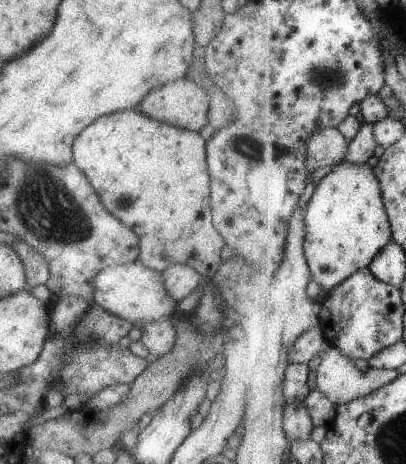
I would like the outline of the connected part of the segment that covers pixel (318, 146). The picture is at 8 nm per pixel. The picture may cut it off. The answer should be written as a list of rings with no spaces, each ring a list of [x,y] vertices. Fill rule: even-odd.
[[[338,128],[317,131],[307,143],[307,167],[310,173],[324,166],[335,167],[345,160],[351,140],[347,140]]]

